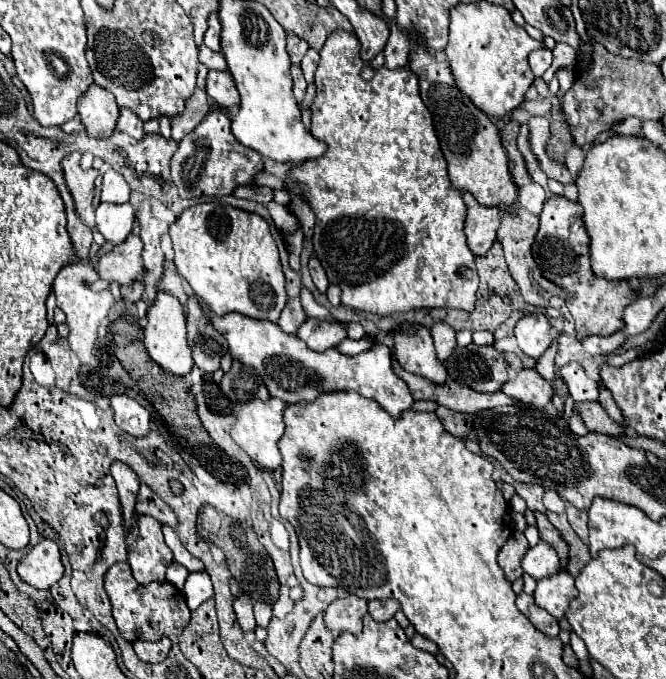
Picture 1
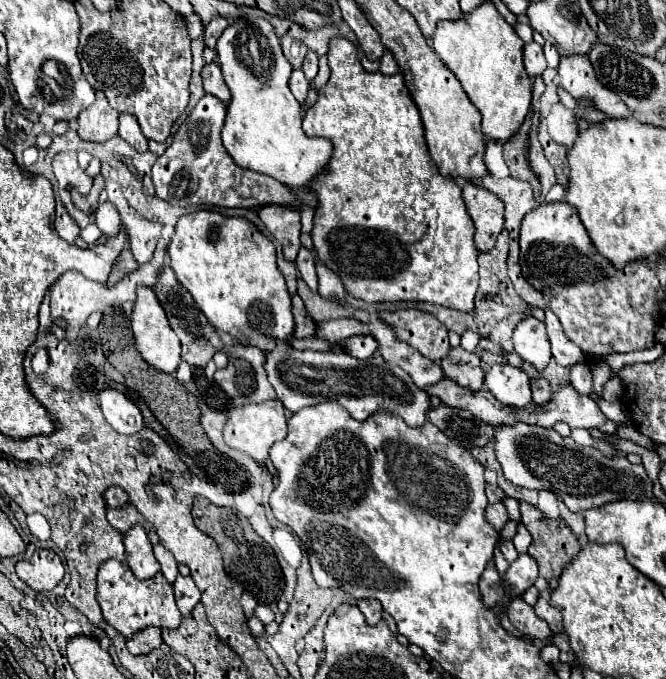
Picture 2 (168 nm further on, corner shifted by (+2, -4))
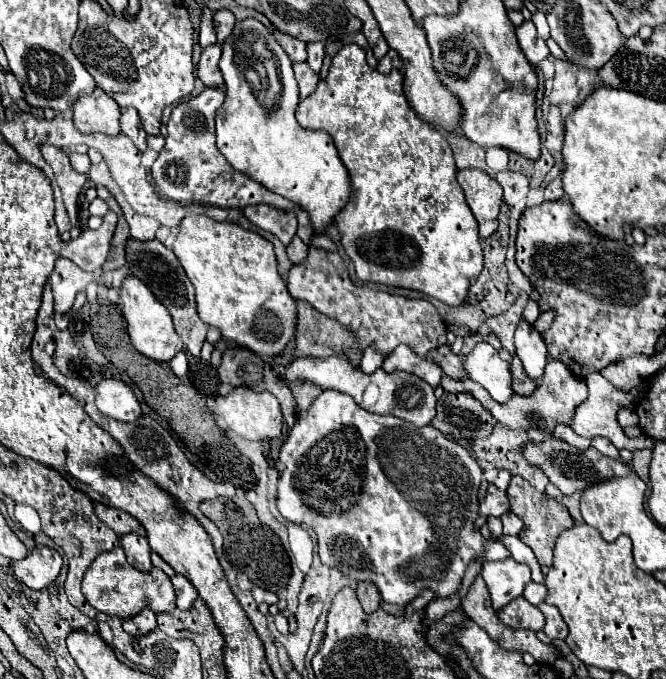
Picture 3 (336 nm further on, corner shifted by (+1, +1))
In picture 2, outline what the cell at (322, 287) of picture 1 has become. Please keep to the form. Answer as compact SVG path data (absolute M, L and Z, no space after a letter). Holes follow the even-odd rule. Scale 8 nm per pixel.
M301 248L299 254L297 254L295 264L297 264L297 270L299 270L301 278L305 280L305 284L307 284L313 292L317 292L317 274L315 274L315 256L313 256L313 252Z

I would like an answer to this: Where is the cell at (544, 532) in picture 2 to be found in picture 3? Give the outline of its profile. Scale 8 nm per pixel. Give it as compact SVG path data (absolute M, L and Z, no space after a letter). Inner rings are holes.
M512 477L506 493L510 497L512 513L516 513L524 521L524 529L522 529L522 533L518 537L534 551L534 555L536 555L536 559L538 559L538 563L542 567L550 567L552 561L554 561L554 541L560 537L562 531L574 527L574 521L572 521L568 509L562 503L558 503L558 501L554 501L554 499L538 493L522 477Z

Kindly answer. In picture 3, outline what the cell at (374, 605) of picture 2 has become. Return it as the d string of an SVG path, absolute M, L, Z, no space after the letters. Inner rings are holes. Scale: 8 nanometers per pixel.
M358 583L358 601L366 613L374 613L380 607L380 593L372 583Z

